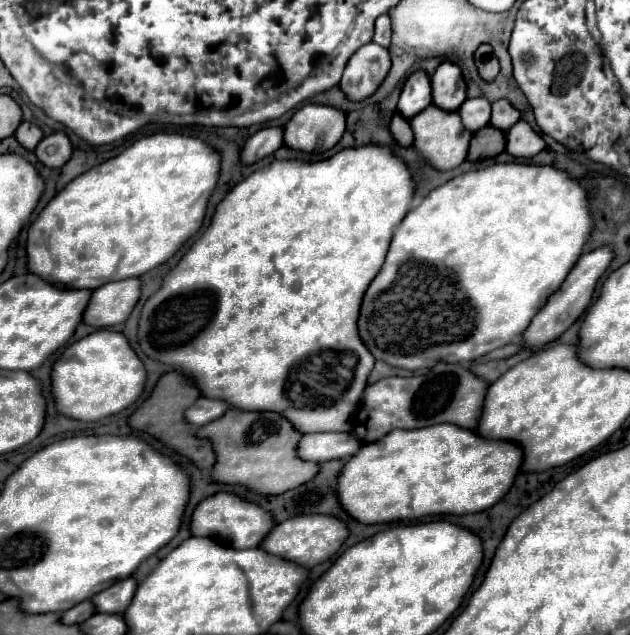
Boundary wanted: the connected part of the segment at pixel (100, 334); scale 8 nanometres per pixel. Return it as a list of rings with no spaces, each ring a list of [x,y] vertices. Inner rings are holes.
[[[98,330],[68,346],[54,362],[50,376],[56,410],[74,420],[96,422],[128,408],[138,400],[144,388],[146,370],[120,332]]]

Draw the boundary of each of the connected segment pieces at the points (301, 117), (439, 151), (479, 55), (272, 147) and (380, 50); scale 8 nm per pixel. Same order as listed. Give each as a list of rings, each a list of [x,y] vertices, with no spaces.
[[[306,104],[294,112],[284,126],[284,146],[300,152],[316,152],[322,136],[322,148],[332,148],[344,134],[346,116],[332,106]]]
[[[428,106],[420,114],[416,114],[410,120],[410,124],[412,124],[412,132],[414,132],[414,148],[432,168],[446,172],[446,170],[460,166],[466,160],[472,134],[468,130],[464,130],[458,112],[444,112],[436,106]]]
[[[480,44],[478,46],[478,50],[474,52],[474,64],[476,64],[478,74],[480,74],[480,78],[484,82],[492,82],[498,76],[498,72],[500,72],[498,58],[494,56],[490,44]]]
[[[262,128],[244,142],[240,150],[240,162],[246,166],[254,164],[264,156],[276,152],[280,146],[282,146],[282,128]]]
[[[368,42],[352,54],[338,86],[350,102],[362,102],[378,90],[388,70],[388,48],[378,46],[376,42]]]

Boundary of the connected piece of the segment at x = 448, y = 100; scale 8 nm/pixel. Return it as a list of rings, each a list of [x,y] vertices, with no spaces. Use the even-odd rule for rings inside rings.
[[[442,62],[430,78],[432,84],[432,104],[444,110],[458,110],[466,100],[466,84],[462,80],[460,68],[452,62]]]

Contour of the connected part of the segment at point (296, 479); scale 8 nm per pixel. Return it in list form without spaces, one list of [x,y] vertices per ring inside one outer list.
[[[228,410],[218,420],[204,424],[196,430],[198,438],[208,438],[216,452],[216,464],[212,468],[212,482],[240,484],[260,496],[282,494],[304,482],[316,472],[316,462],[304,462],[296,456],[296,444],[302,434],[294,426],[274,412],[242,412]]]

